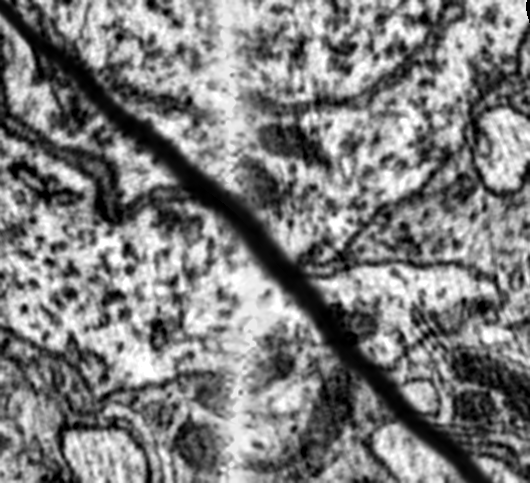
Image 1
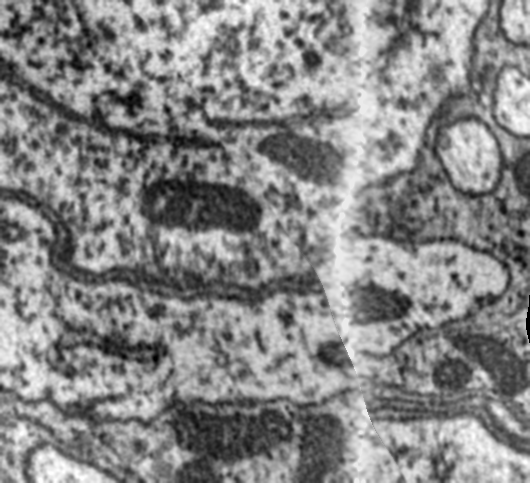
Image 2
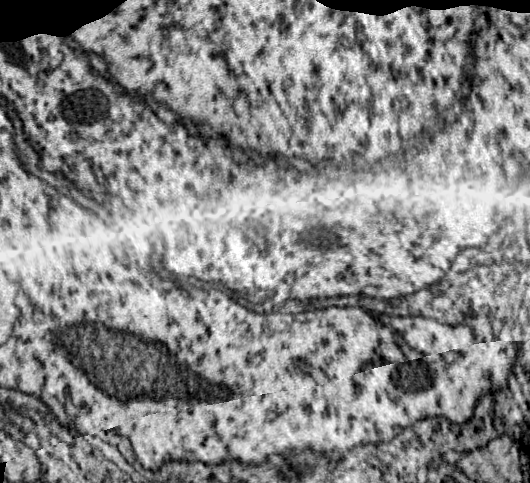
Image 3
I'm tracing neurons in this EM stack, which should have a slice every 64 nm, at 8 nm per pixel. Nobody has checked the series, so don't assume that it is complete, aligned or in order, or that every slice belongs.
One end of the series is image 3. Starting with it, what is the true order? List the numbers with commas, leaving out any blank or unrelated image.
3, 1, 2

